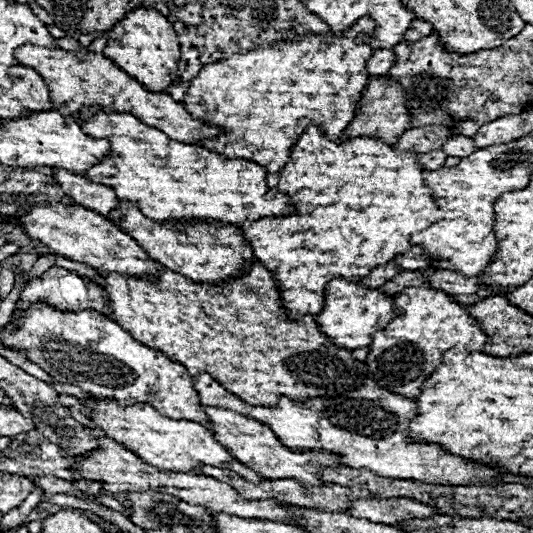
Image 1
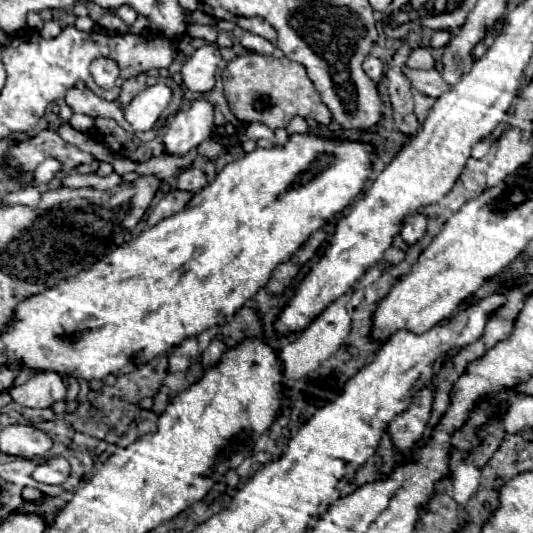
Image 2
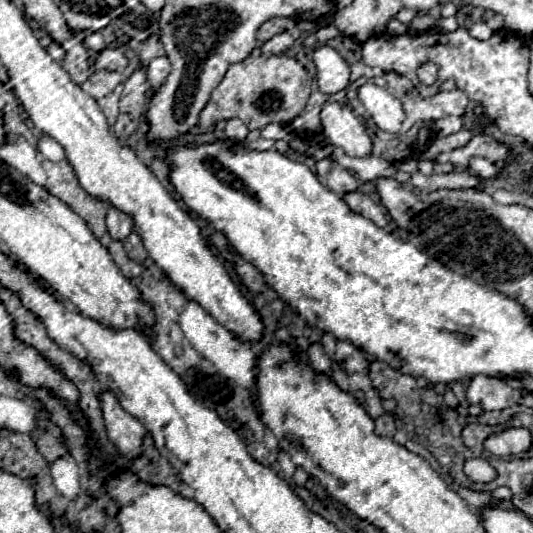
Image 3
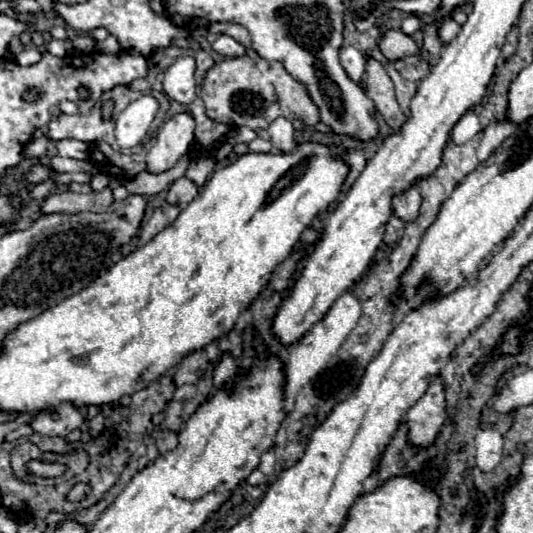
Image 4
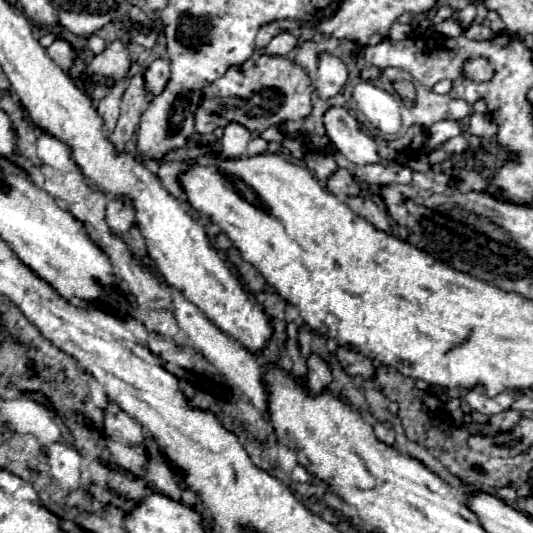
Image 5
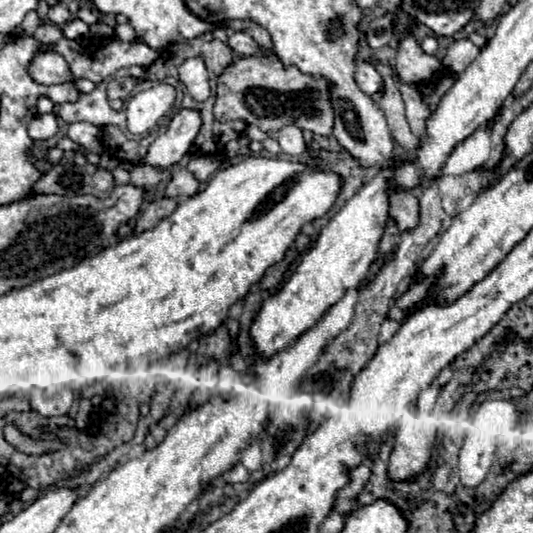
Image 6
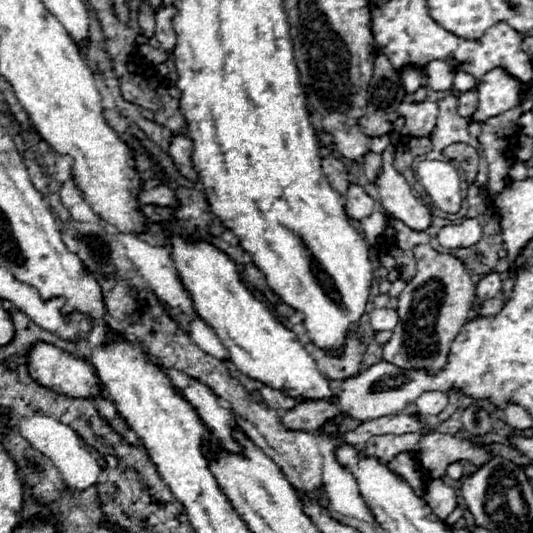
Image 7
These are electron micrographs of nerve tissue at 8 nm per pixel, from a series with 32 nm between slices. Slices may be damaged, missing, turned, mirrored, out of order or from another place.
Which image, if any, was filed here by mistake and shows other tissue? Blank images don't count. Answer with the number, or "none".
1

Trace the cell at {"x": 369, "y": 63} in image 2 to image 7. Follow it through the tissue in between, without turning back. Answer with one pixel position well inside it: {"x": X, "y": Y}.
{"x": 431, "y": 403}

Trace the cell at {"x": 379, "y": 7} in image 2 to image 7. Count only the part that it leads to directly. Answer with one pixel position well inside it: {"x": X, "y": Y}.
{"x": 519, "y": 419}

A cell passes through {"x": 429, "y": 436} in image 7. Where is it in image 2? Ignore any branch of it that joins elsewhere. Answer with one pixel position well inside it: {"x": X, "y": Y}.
{"x": 421, "y": 59}

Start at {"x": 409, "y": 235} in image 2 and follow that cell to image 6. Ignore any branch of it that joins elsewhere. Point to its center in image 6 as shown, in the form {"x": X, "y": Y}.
{"x": 403, "y": 206}

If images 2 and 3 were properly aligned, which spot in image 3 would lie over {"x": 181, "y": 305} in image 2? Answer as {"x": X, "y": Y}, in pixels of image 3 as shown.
{"x": 351, "y": 305}

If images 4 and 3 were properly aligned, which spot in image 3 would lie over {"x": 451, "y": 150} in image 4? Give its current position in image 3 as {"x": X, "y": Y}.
{"x": 69, "y": 171}

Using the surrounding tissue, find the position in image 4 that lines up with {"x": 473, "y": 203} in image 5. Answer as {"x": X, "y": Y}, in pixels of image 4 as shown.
{"x": 53, "y": 226}

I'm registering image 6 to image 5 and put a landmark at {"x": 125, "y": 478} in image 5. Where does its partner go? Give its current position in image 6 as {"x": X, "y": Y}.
{"x": 414, "y": 478}

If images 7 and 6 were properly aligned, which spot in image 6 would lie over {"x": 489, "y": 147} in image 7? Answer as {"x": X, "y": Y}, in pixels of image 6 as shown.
{"x": 104, "y": 67}

